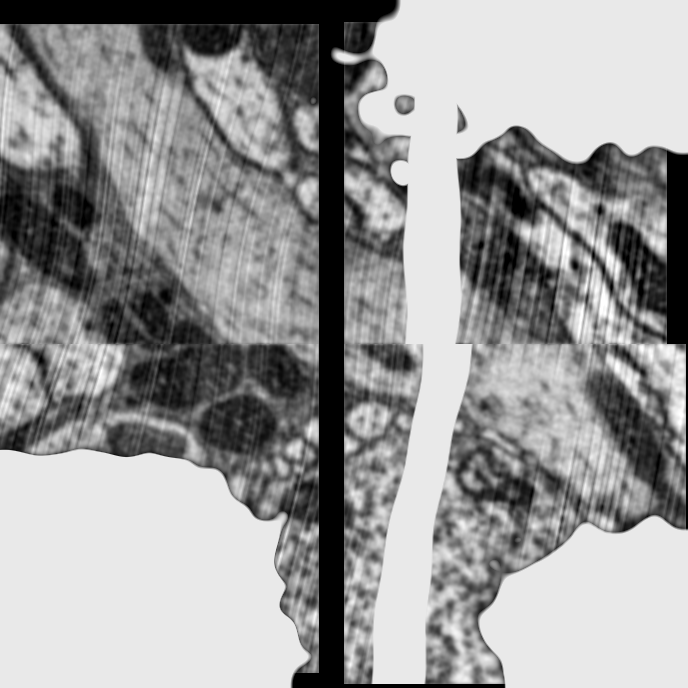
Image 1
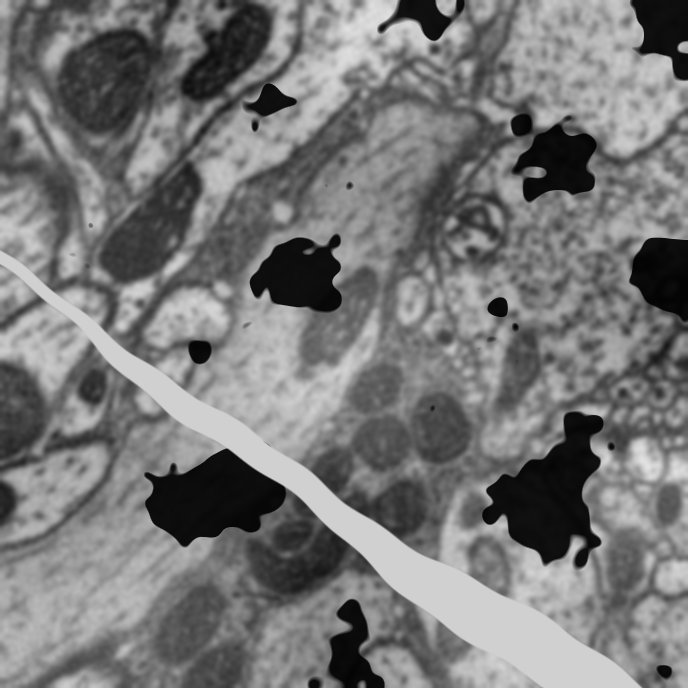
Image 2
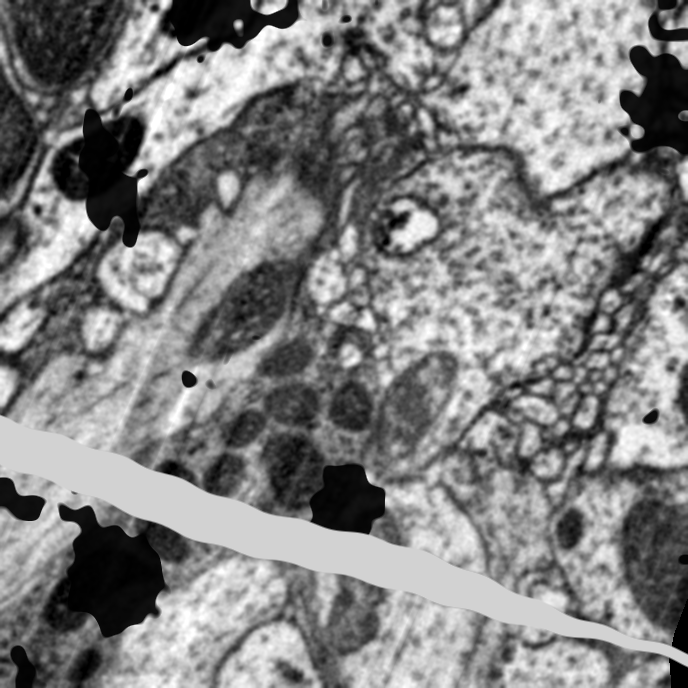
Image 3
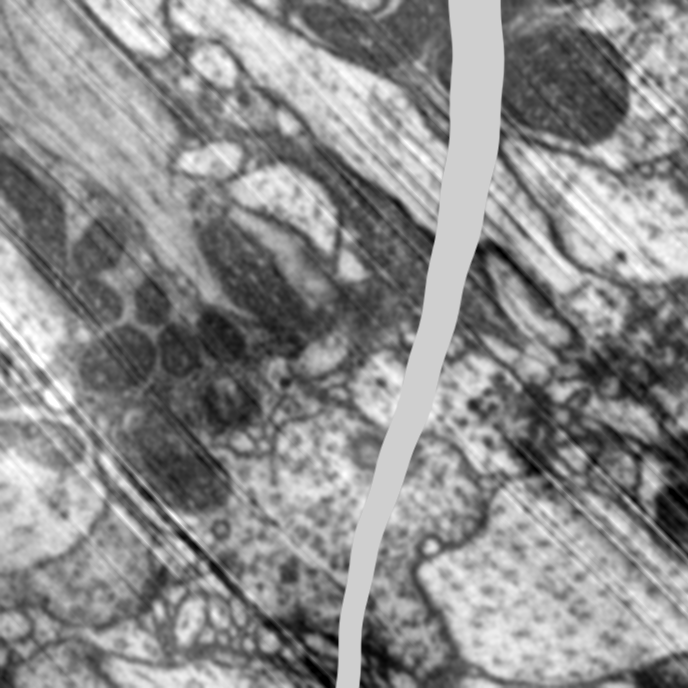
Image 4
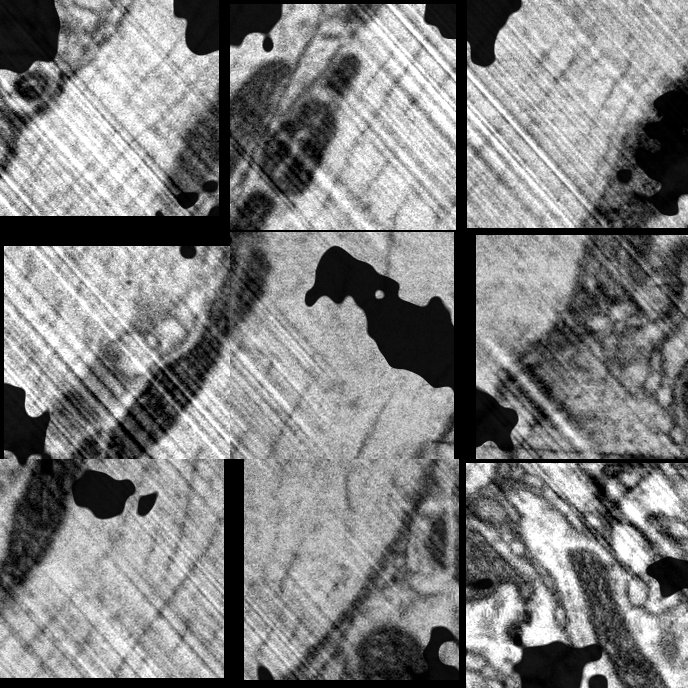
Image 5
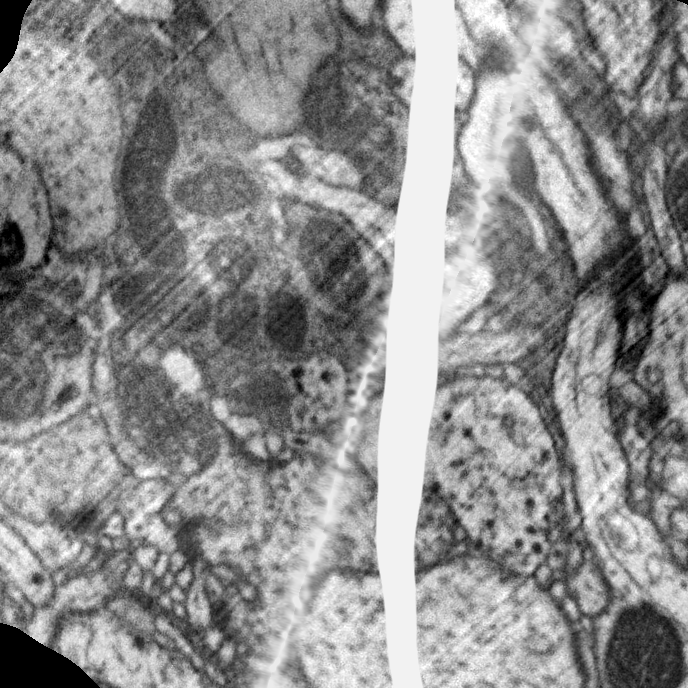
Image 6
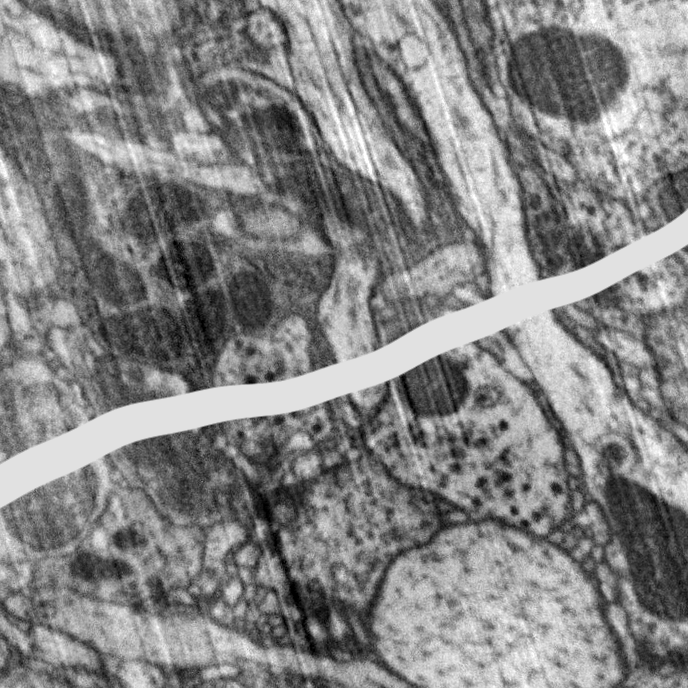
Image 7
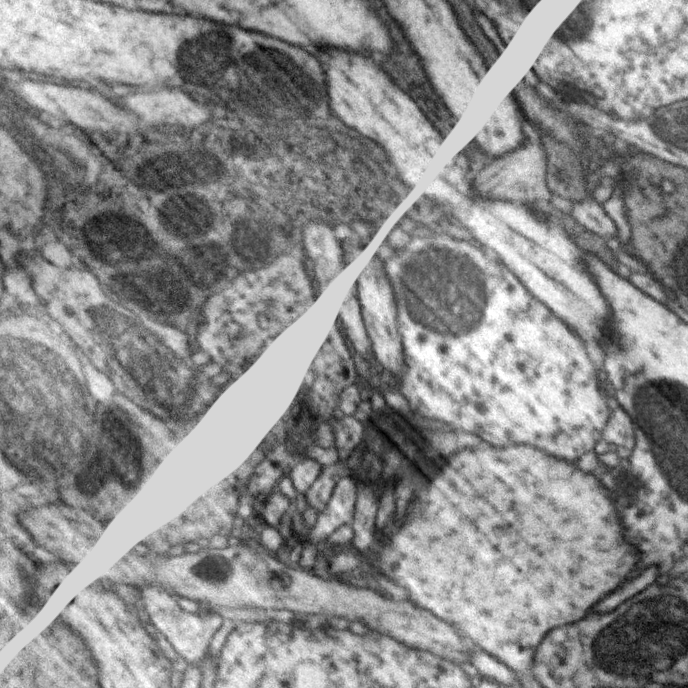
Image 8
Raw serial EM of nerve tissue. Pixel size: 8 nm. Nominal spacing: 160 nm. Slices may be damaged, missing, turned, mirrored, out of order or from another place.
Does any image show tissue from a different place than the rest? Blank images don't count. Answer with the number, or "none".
5

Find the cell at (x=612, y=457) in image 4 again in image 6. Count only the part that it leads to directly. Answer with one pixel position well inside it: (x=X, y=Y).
(x=588, y=586)

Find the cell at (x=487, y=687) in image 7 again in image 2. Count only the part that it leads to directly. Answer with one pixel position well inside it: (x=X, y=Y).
(x=601, y=42)

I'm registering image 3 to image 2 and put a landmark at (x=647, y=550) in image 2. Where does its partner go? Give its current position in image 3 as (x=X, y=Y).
(x=537, y=556)

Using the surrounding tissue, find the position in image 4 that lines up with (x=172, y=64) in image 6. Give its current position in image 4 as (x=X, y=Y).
(x=0, y=149)

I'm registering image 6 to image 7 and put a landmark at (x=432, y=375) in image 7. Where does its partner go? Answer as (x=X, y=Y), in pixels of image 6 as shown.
(x=476, y=395)

